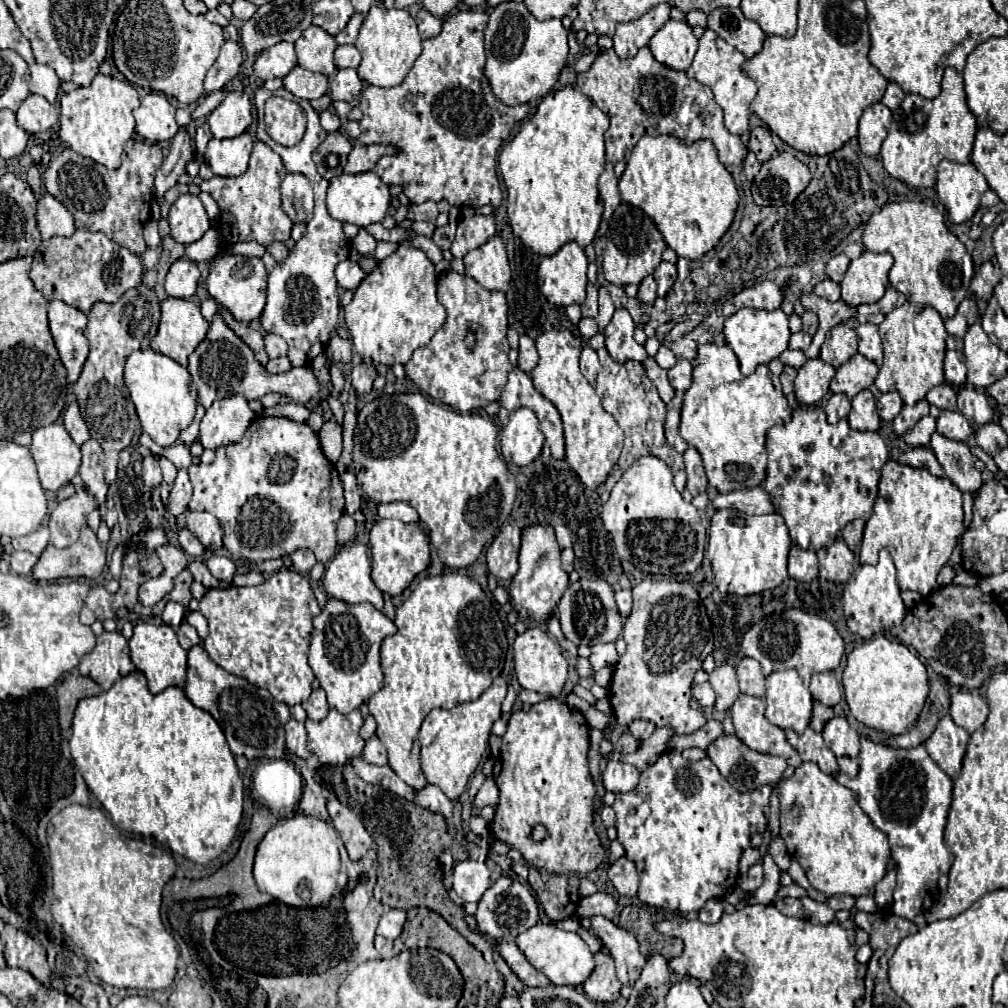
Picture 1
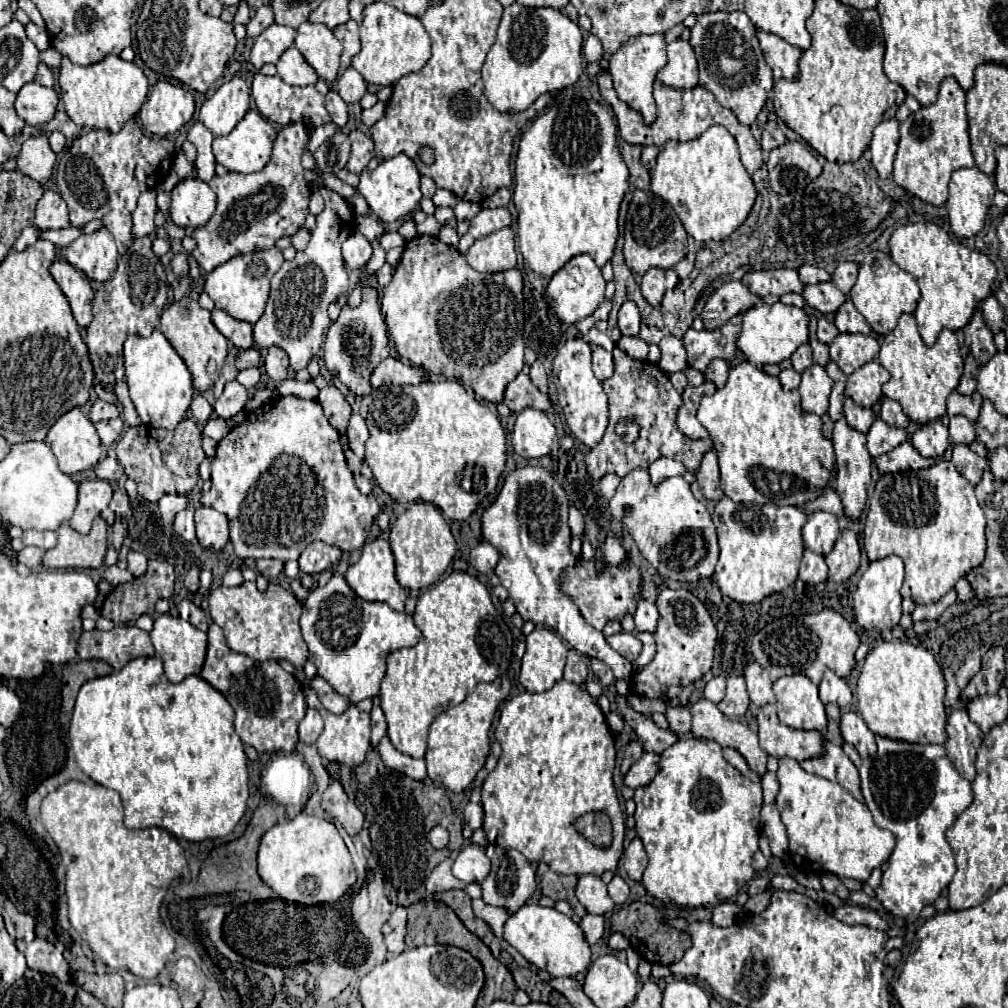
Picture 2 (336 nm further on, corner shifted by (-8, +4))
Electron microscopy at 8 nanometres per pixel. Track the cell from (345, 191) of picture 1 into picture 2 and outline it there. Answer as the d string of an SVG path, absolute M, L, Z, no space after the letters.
M398 154L394 158L384 160L378 168L374 170L364 170L360 174L360 184L358 184L358 194L362 194L370 206L370 210L384 222L384 224L392 224L404 216L408 216L410 212L416 210L422 192L420 192L420 174L414 166L414 162L404 156Z

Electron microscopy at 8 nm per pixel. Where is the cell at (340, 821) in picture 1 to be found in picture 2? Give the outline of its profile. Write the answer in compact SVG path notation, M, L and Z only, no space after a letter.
M334 780L326 788L326 792L322 796L322 808L326 810L328 816L338 820L350 836L360 834L360 830L364 826L364 814L358 810L355 801L346 796L346 792L338 780Z

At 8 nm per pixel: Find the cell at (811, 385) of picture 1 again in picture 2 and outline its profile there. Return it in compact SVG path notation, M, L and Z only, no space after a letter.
M810 366L802 372L800 382L800 394L802 394L802 408L806 412L814 412L818 416L828 412L828 398L830 390L834 386L834 380L826 374L822 366Z

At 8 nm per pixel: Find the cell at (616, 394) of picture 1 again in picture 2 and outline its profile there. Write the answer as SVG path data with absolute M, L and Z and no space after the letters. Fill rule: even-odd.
M618 346L612 350L612 354L614 354L614 374L612 378L602 382L610 404L610 424L600 444L592 448L586 456L588 474L594 480L600 480L608 472L614 472L620 478L624 478L630 470L648 468L658 458L674 458L682 462L688 468L688 472L694 474L700 466L704 452L712 448L712 442L710 438L692 440L678 432L676 410L682 404L682 396L676 392L668 376L656 364L648 360L634 360ZM620 422L634 422L640 428L638 438L632 444L624 442L622 436L616 436L614 428Z

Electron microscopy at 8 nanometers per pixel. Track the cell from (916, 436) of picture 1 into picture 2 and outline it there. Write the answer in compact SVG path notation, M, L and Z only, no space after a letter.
M928 422L922 424L910 438L912 446L924 456L924 458L938 458L944 454L948 446L948 428L940 422Z

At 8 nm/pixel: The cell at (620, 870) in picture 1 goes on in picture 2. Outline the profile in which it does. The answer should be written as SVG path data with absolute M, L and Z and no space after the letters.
M636 836L630 846L624 850L624 858L622 858L622 866L626 870L626 874L632 878L632 880L642 880L642 874L648 866L648 854L642 846L642 840Z

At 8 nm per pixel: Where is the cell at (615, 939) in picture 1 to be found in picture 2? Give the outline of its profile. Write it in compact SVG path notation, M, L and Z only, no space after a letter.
M580 876L576 886L576 898L590 914L604 916L606 912L612 912L616 908L616 904L608 896L606 884L598 876Z

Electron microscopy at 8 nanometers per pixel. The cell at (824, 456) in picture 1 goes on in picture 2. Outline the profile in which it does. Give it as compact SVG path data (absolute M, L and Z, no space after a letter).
M824 511L810 514L802 528L802 538L806 548L826 556L838 538L838 518Z

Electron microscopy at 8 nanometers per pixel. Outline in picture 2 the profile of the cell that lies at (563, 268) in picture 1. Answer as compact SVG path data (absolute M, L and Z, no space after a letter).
M580 254L580 256L570 258L570 260L552 276L546 294L548 294L548 298L552 300L558 318L564 320L566 324L576 324L578 320L590 316L590 314L600 306L600 302L604 300L604 286L606 286L606 280L602 278L602 272L600 272L600 268L596 266L596 262L592 260L592 256Z

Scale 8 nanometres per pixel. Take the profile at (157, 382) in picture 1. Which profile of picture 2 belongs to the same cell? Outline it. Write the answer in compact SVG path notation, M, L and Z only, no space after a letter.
M154 330L148 338L130 336L124 342L124 366L126 366L126 382L130 388L130 398L142 422L152 428L174 430L186 418L194 386L190 370L186 368L184 360L178 356L178 352L172 348L172 344L164 338L160 330Z

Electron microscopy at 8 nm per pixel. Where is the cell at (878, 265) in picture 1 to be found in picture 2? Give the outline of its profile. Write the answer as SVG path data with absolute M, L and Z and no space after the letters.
M872 250L864 258L864 264L860 264L858 280L856 280L856 284L848 296L854 302L856 310L872 324L872 328L880 336L884 336L896 326L896 320L902 312L914 312L916 310L920 290L918 290L916 280L906 270L898 268L886 252Z

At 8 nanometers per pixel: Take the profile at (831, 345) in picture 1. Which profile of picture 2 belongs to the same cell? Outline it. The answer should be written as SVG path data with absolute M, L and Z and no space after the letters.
M838 334L830 344L830 358L844 374L852 374L878 356L880 342L866 334Z

